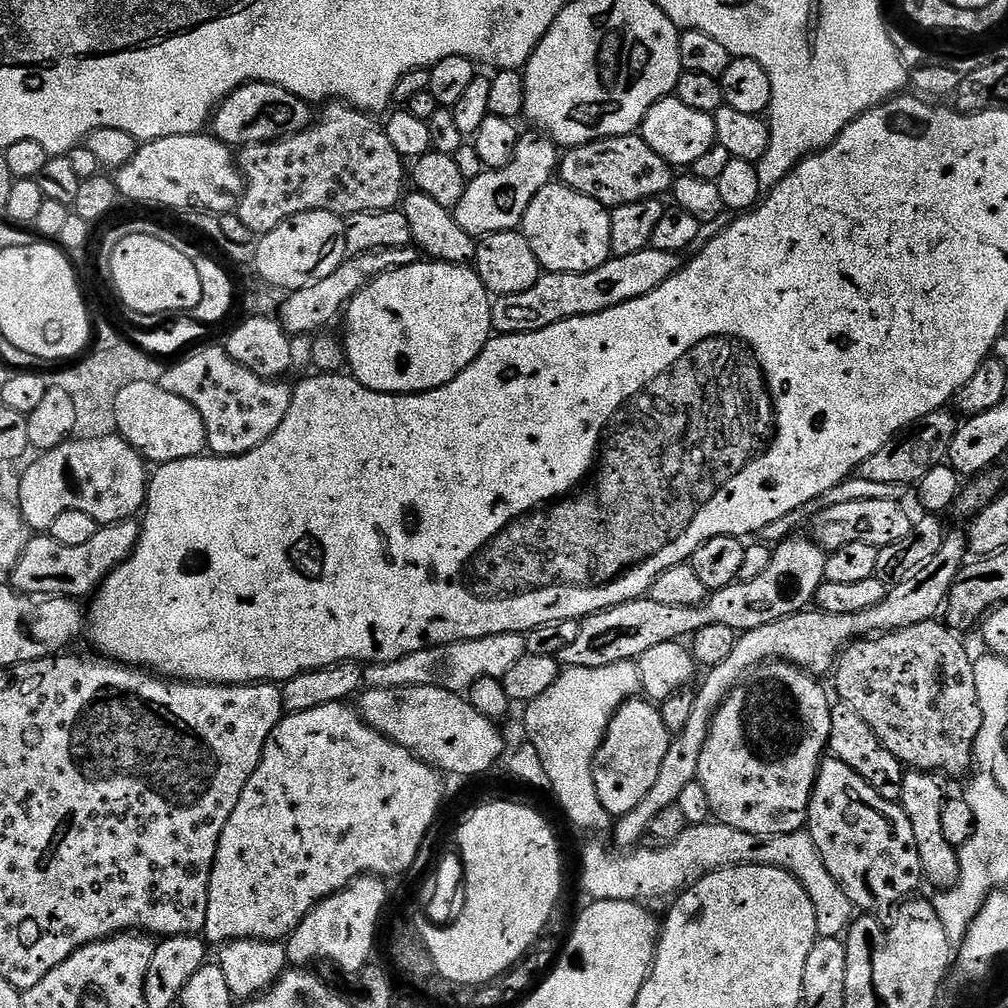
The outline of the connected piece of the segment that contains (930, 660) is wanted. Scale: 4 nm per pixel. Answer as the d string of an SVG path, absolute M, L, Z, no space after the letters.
M939 619L918 622L918 626L906 626L899 628L897 632L885 632L873 635L871 638L853 640L841 652L834 669L836 692L840 695L837 696L839 703L850 706L850 710L854 710L854 714L858 714L858 718L862 718L862 722L866 722L866 726L870 726L870 730L874 730L874 734L880 739L883 748L890 750L890 754L894 754L894 758L898 758L901 764L909 769L938 772L948 778L960 776L964 771L965 775L973 767L974 742L978 738L978 730L982 730L982 710L978 706L978 686L974 686L974 660L973 657L968 657L968 648L960 641L960 636L959 631L949 628L947 623L941 622Z

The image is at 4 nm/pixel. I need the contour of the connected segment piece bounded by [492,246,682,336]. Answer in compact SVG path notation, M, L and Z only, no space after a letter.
M643 248L638 254L612 256L601 268L589 272L544 272L522 294L497 296L492 301L492 327L497 333L526 334L537 332L546 326L554 326L575 316L598 314L610 310L622 302L642 298L650 294L662 282L666 282L682 267L682 260L675 252Z

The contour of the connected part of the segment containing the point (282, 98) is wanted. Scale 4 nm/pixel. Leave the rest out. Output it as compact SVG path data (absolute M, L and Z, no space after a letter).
M252 81L241 88L234 89L223 100L210 121L211 135L239 150L250 144L269 144L271 140L284 140L287 136L298 134L311 126L314 119L313 105L307 100L290 94L277 84Z

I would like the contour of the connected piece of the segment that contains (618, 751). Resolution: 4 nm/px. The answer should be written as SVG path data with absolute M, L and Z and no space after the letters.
M647 698L627 700L616 711L592 764L598 798L602 798L602 806L606 806L609 814L622 817L646 798L650 786L654 786L654 778L658 778L658 766L662 766L662 758L666 758L672 738L673 733L668 732L666 722L662 722L659 707Z

